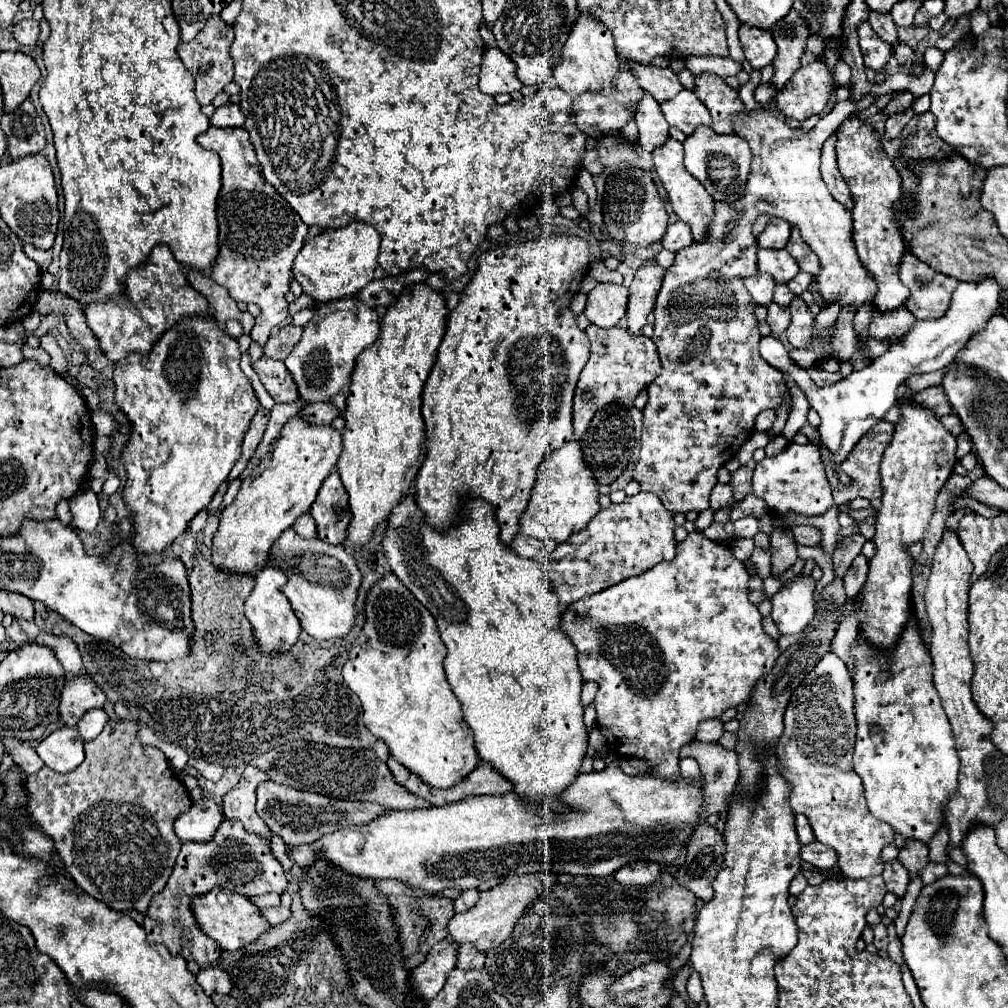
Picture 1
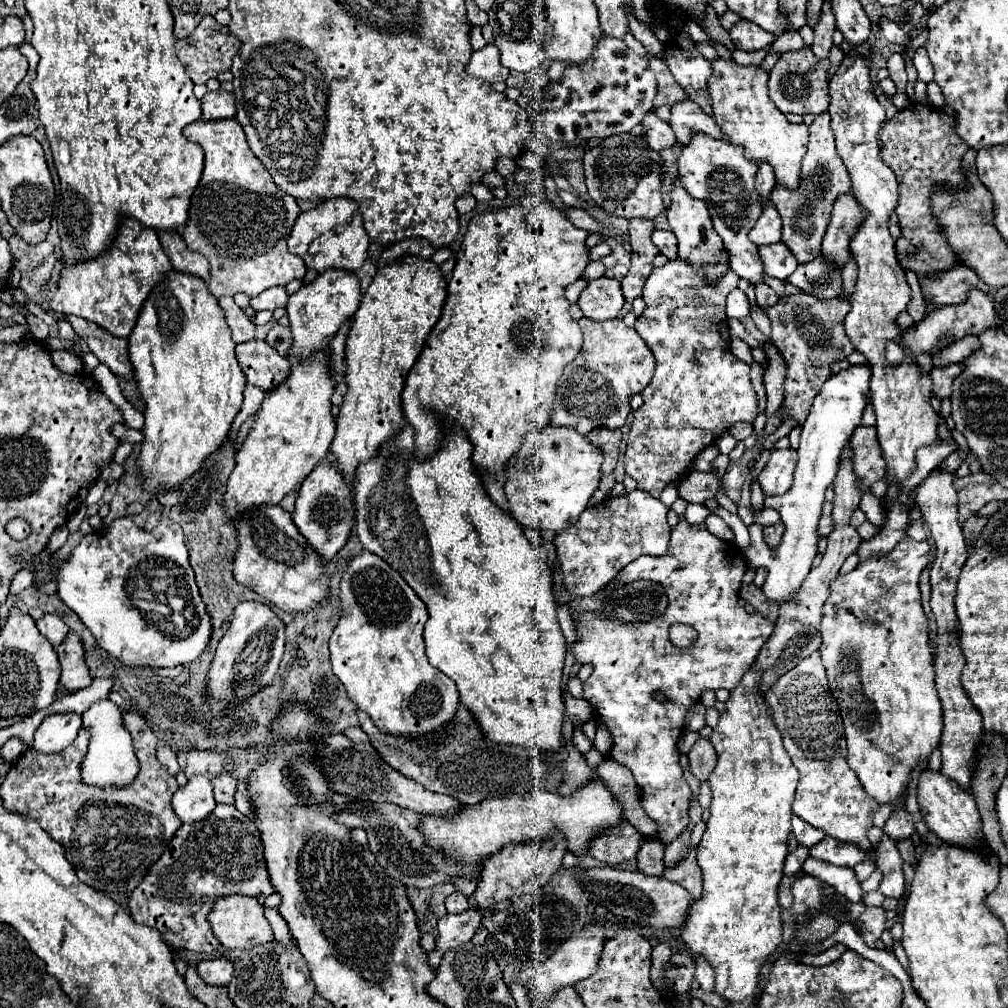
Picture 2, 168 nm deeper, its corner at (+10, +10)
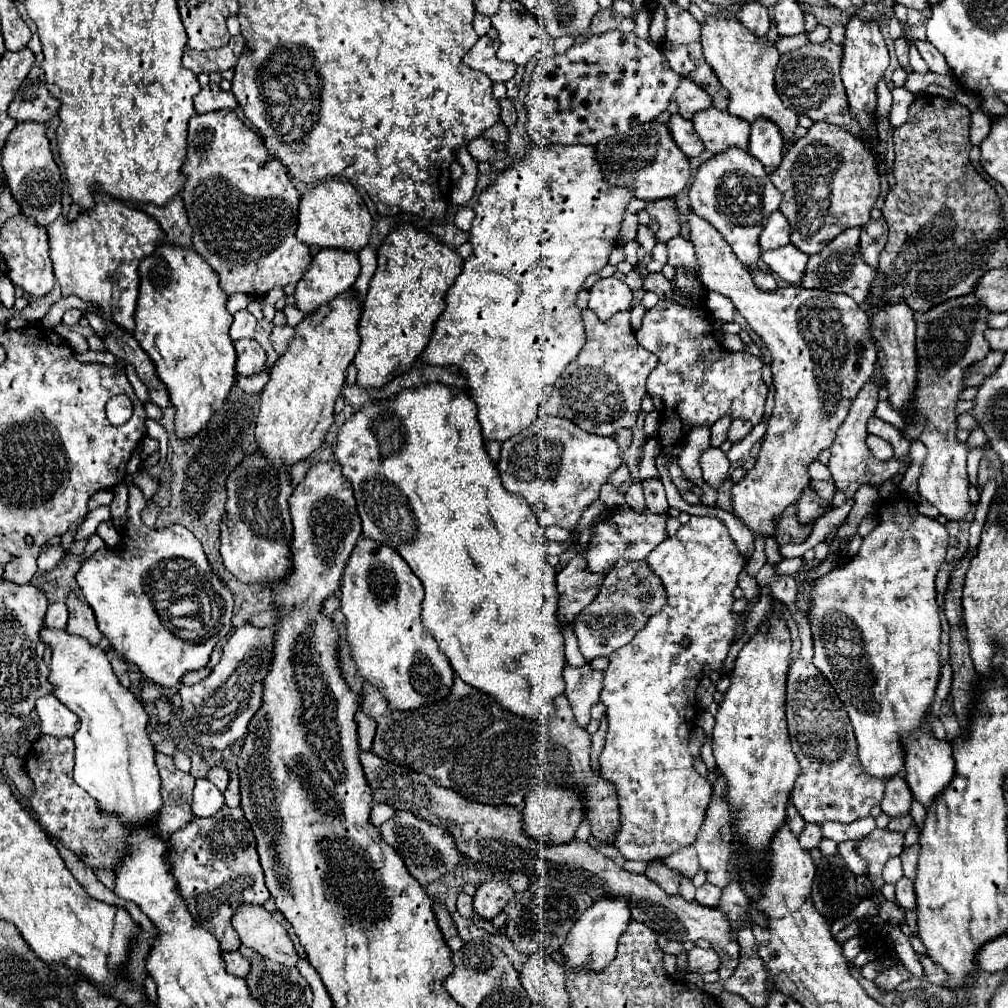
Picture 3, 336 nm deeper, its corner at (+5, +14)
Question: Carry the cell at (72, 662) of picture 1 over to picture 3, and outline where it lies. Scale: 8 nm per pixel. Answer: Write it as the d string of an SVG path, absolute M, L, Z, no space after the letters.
M51 603L45 613L45 625L65 629L67 625L67 605L65 603Z

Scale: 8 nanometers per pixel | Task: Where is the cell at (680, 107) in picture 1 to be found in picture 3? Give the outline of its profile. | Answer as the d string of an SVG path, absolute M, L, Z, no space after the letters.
M705 109L693 117L693 125L705 145L713 155L723 153L729 147L739 147L749 151L749 121L731 115L729 111Z

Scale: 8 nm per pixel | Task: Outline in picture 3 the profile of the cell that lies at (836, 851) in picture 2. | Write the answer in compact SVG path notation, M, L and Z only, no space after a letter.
M875 829L869 837L865 837L865 841L857 843L857 853L869 863L871 883L875 889L883 887L883 877L881 877L883 865L887 863L889 857L901 855L903 847L905 847L903 833L889 829Z

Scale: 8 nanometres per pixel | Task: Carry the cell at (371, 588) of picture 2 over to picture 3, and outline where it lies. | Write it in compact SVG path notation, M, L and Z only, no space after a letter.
M367 537L357 541L343 571L339 603L343 615L347 617L347 641L353 649L355 665L361 671L361 677L373 683L383 693L391 709L407 711L429 705L431 701L445 697L453 683L453 669L449 665L449 659L421 623L421 593L423 589L419 579L413 575L409 565L403 561L403 557L399 557L393 547L371 541Z

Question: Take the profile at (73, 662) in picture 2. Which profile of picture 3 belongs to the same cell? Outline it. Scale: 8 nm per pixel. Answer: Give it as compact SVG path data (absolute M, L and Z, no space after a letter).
M69 593L65 601L67 601L67 607L69 607L69 621L67 621L65 629L69 633L77 633L77 635L85 637L91 645L99 645L99 639L103 635L97 629L93 609L73 593Z

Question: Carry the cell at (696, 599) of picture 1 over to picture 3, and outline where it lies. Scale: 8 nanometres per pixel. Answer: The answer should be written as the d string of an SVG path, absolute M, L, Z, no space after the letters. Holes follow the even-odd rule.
M691 517L689 523L673 537L667 537L661 545L657 545L657 549L649 553L647 561L667 587L667 605L655 613L641 631L637 631L625 649L617 649L617 653L609 657L611 663L605 671L605 687L601 691L609 729L599 763L601 775L615 785L619 797L621 819L613 845L629 861L665 859L671 853L693 845L703 823L703 815L711 799L711 783L693 769L693 757L689 755L689 733L695 719L691 717L691 709L695 707L695 687L703 677L703 665L721 673L723 661L733 643L739 619L739 615L733 613L733 589L737 587L737 577L747 563L735 547L725 523L717 517ZM685 637L691 641L689 647L681 645Z

